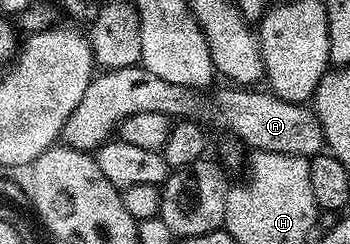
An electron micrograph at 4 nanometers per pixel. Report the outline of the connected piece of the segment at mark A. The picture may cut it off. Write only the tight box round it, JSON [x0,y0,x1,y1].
[64,64,326,159]

